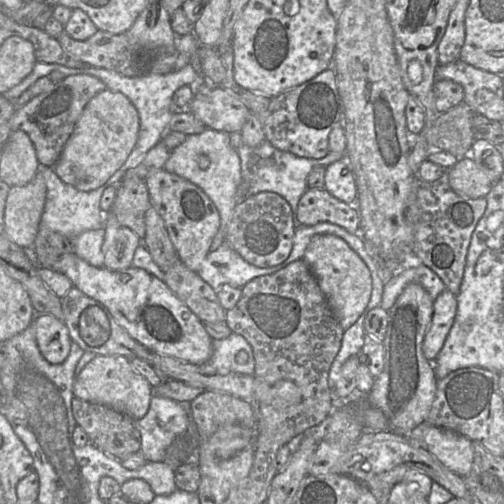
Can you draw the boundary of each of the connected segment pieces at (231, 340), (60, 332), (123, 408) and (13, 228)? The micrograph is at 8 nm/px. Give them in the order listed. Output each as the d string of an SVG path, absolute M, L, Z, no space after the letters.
M225 322L204 323L208 334L213 339L213 351L205 363L218 374L239 373L253 375L255 361L252 347L238 334L232 333Z
M35 315L33 323L43 358L55 364L65 362L73 343L65 323L53 315Z
M96 356L77 375L73 385L73 394L77 399L104 404L134 419L140 419L149 410L155 387L136 372L127 357Z
M44 177L36 178L25 185L11 186L4 211L4 231L6 237L24 249L32 249L38 235L39 223L46 201L46 183Z

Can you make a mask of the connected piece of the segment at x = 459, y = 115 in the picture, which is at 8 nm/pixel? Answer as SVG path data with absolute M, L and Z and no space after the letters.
M463 103L438 113L432 125L426 125L425 137L430 151L448 152L457 157L466 156L474 142L473 115Z

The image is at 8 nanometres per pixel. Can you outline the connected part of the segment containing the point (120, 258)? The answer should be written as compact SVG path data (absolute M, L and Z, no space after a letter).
M113 210L105 212L105 232L102 251L105 267L111 270L125 270L132 266L136 249L142 245L142 238L116 219Z

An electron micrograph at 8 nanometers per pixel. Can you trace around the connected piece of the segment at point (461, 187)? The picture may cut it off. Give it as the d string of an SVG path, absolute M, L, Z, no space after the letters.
M467 157L448 170L448 179L454 192L472 199L485 198L493 185L476 162Z

